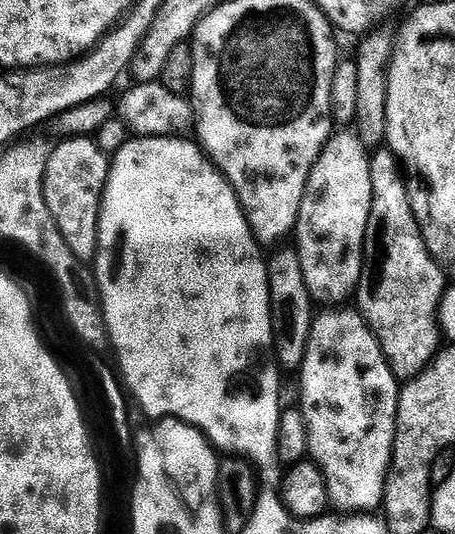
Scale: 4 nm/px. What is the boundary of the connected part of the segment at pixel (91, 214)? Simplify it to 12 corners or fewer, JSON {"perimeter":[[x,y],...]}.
{"perimeter":[[89,137],[49,152],[43,197],[74,259],[96,260],[110,156]]}

